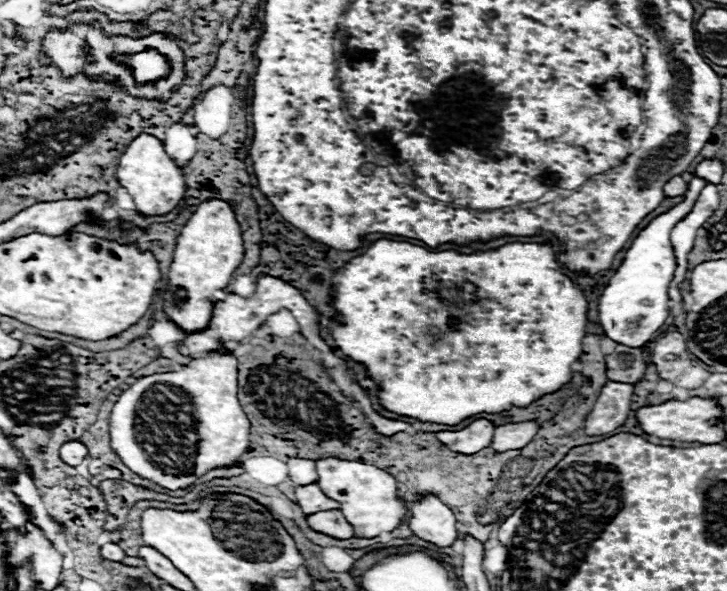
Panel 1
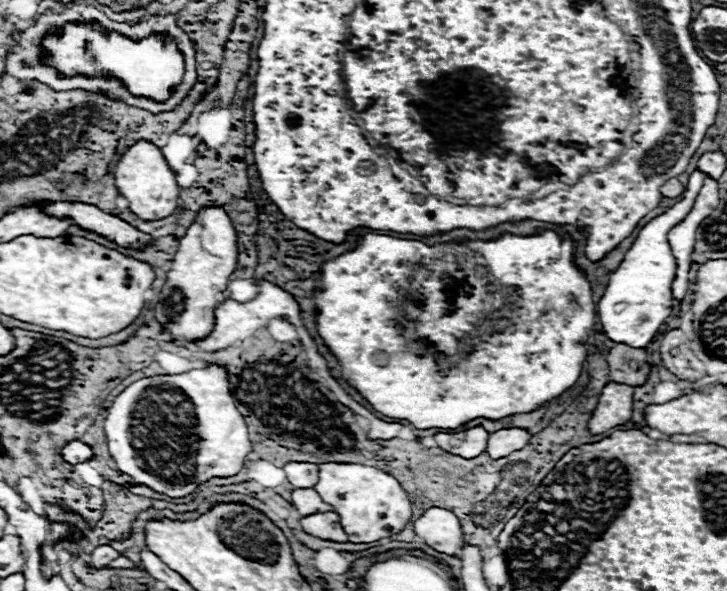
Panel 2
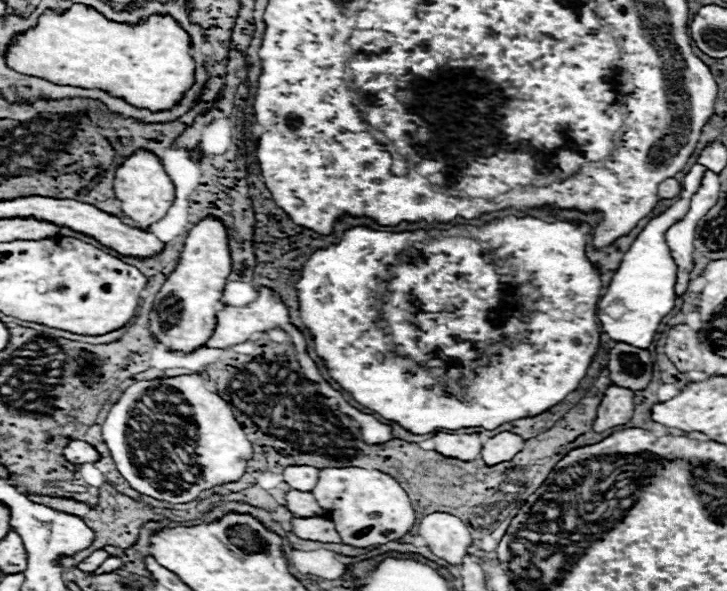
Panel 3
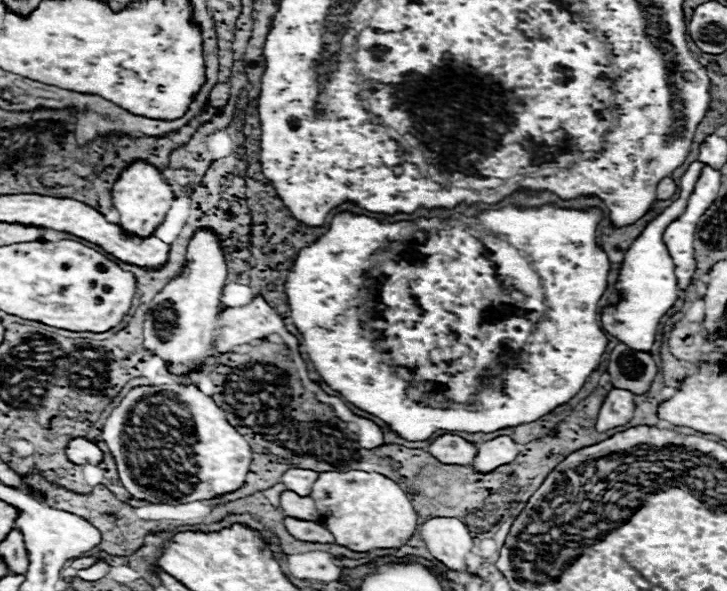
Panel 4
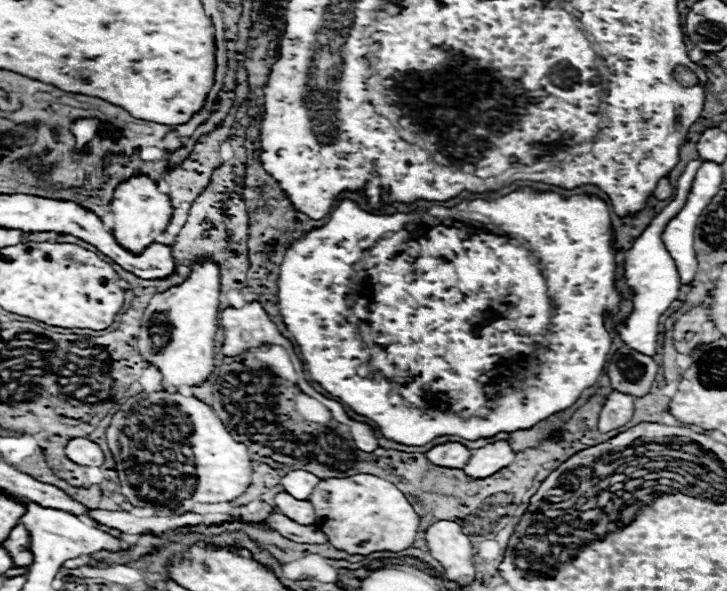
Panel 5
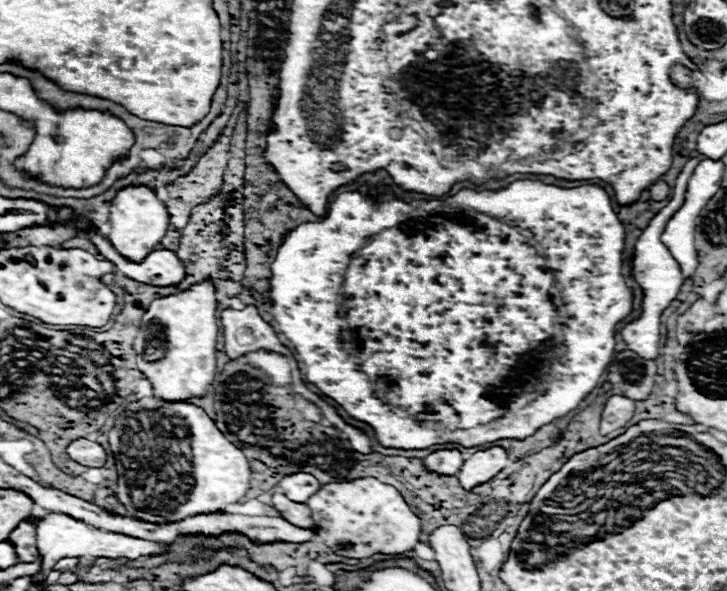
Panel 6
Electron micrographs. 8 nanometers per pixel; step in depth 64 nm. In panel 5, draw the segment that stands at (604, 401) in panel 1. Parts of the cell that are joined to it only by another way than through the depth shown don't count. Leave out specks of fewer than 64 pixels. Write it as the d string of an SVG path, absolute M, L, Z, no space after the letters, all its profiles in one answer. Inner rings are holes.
M612 392L602 406L598 418L598 430L610 432L614 428L620 428L632 418L632 414L634 414L634 398L630 394Z

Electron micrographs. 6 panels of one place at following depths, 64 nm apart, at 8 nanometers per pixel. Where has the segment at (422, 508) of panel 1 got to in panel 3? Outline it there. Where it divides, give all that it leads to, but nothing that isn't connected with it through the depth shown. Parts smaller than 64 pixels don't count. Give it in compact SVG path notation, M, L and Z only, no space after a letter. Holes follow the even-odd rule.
M434 512L422 518L418 524L418 534L426 540L432 554L454 566L462 564L468 548L472 546L468 526L460 518L444 512Z

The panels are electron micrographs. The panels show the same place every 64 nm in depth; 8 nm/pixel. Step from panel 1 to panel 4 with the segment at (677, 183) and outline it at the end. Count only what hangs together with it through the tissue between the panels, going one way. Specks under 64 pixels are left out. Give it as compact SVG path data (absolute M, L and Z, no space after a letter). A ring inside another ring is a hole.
M664 178L664 180L658 182L658 190L656 190L656 196L658 198L668 200L668 198L674 196L674 192L676 192L676 184L674 184L672 178Z

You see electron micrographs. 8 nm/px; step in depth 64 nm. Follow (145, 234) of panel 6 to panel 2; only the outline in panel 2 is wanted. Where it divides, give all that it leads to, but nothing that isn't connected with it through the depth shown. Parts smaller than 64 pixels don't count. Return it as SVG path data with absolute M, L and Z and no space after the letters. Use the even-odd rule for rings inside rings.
M144 140L134 144L118 162L114 176L118 192L128 200L128 210L136 214L140 220L162 220L176 210L176 178L170 172L170 166L166 164L162 152L154 144Z

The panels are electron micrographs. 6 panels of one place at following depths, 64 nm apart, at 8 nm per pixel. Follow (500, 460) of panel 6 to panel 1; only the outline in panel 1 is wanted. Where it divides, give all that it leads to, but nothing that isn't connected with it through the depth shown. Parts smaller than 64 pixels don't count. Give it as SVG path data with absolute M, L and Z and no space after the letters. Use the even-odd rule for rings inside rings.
M522 422L522 424L504 424L494 430L492 438L492 448L496 452L508 452L508 450L518 450L524 448L538 432L540 426L534 422Z

